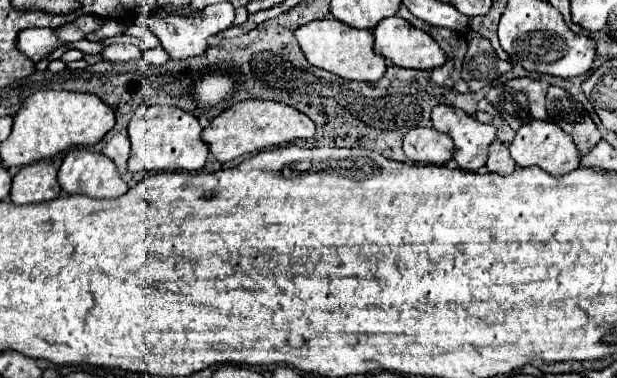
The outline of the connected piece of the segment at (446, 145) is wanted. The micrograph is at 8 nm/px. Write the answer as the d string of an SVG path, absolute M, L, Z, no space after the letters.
M412 128L404 136L404 152L412 162L442 166L454 156L454 142L436 128Z

